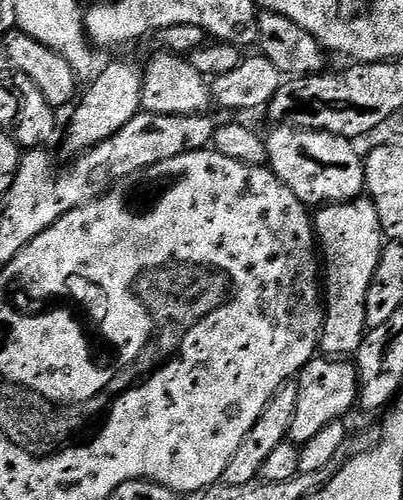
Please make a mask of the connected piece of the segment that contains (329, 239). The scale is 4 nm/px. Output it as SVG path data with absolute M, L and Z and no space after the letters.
M359 198L346 204L319 207L312 219L320 260L324 265L324 319L320 348L327 357L350 358L357 353L368 331L364 302L368 302L368 286L372 286L372 274L376 274L384 247L380 214L376 214L376 206L369 198Z

